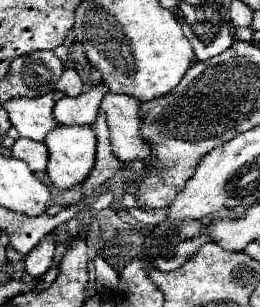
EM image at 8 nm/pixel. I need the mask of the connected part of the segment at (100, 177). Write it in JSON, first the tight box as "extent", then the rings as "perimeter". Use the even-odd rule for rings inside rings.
{"extent":[82,116,118,194],"perimeter":[[[98,116],[96,122],[92,124],[92,128],[94,128],[96,138],[98,138],[98,152],[96,152],[94,170],[82,182],[82,192],[84,194],[96,192],[96,188],[102,186],[108,178],[112,178],[114,172],[118,170],[118,158],[110,150],[110,134],[108,134],[108,126],[106,126],[104,116]]]}

